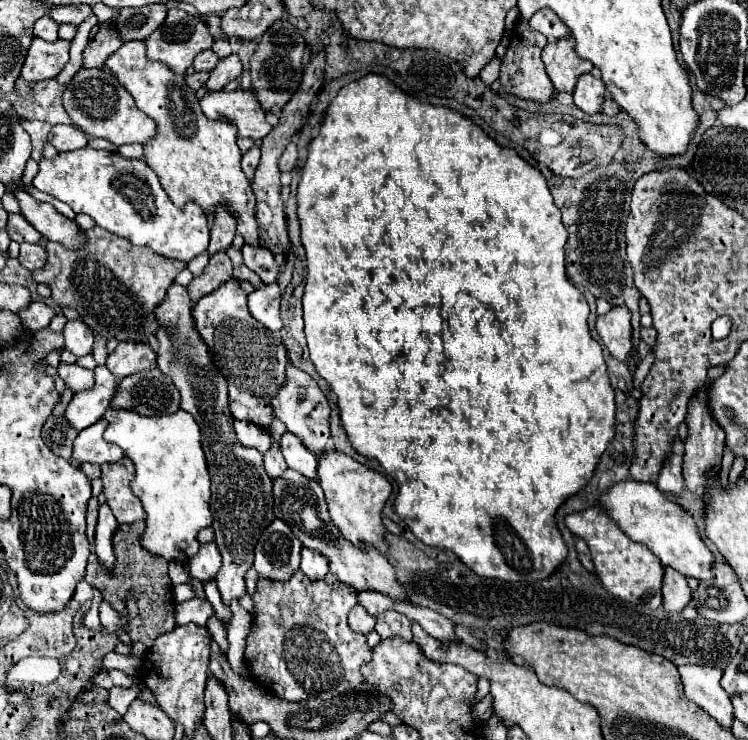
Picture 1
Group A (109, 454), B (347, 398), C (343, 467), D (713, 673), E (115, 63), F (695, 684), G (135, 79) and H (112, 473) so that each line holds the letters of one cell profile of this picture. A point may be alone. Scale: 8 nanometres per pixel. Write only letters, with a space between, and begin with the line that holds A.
A
B
C
D F
E G
H

